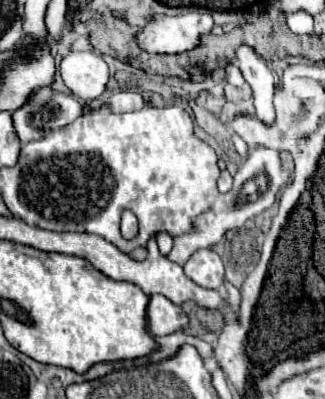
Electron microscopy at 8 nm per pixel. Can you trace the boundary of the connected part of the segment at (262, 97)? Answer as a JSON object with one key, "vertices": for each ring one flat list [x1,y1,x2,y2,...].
{"vertices":[[247,45,237,49,235,65,241,69,245,81,251,85,257,119,263,121,265,125,273,125,275,123,275,107,273,107,275,75,269,71,267,63,261,61]]}

